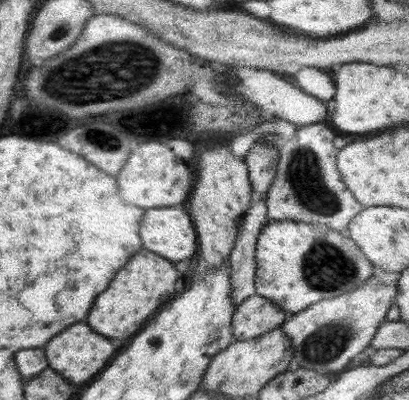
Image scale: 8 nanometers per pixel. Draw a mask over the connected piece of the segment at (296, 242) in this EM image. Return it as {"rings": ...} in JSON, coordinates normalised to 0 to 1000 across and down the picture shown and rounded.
{"rings":[[[663,550],[638,573],[626,605],[623,650],[626,733],[670,755],[689,778],[714,785],[726,785],[782,750],[861,730],[910,693],[917,668],[858,593],[839,590],[792,560],[677,550]]]}

